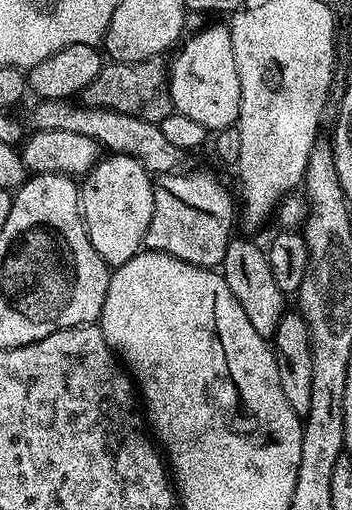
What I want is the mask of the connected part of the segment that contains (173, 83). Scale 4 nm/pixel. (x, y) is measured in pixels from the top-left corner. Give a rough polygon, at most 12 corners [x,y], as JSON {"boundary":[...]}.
{"boundary":[[229,29],[188,38],[168,78],[173,109],[233,127],[240,80]]}

